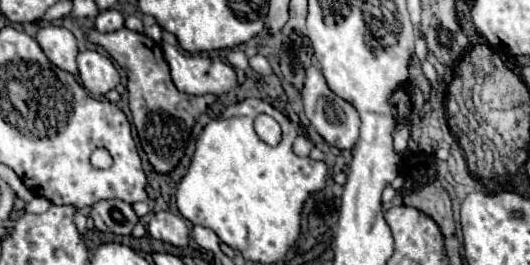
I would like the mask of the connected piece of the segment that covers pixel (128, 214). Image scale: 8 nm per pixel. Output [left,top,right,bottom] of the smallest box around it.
[90,200,138,234]

